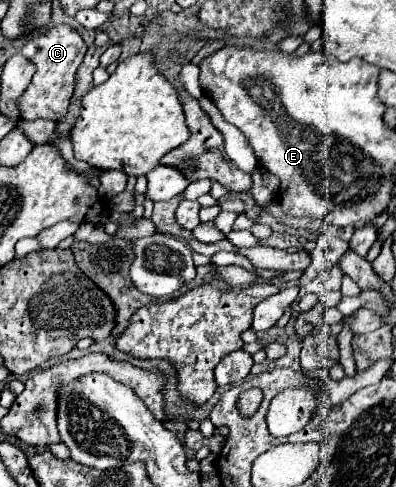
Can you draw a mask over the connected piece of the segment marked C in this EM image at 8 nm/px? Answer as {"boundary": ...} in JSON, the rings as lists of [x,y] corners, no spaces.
{"boundary":[[[58,24],[58,26],[48,28],[42,36],[26,40],[24,46],[20,48],[20,54],[24,54],[36,66],[34,78],[18,102],[18,110],[20,110],[22,120],[48,118],[48,120],[60,122],[68,112],[70,98],[76,88],[76,72],[78,72],[78,68],[84,60],[84,54],[86,54],[84,40],[70,26]]]}

